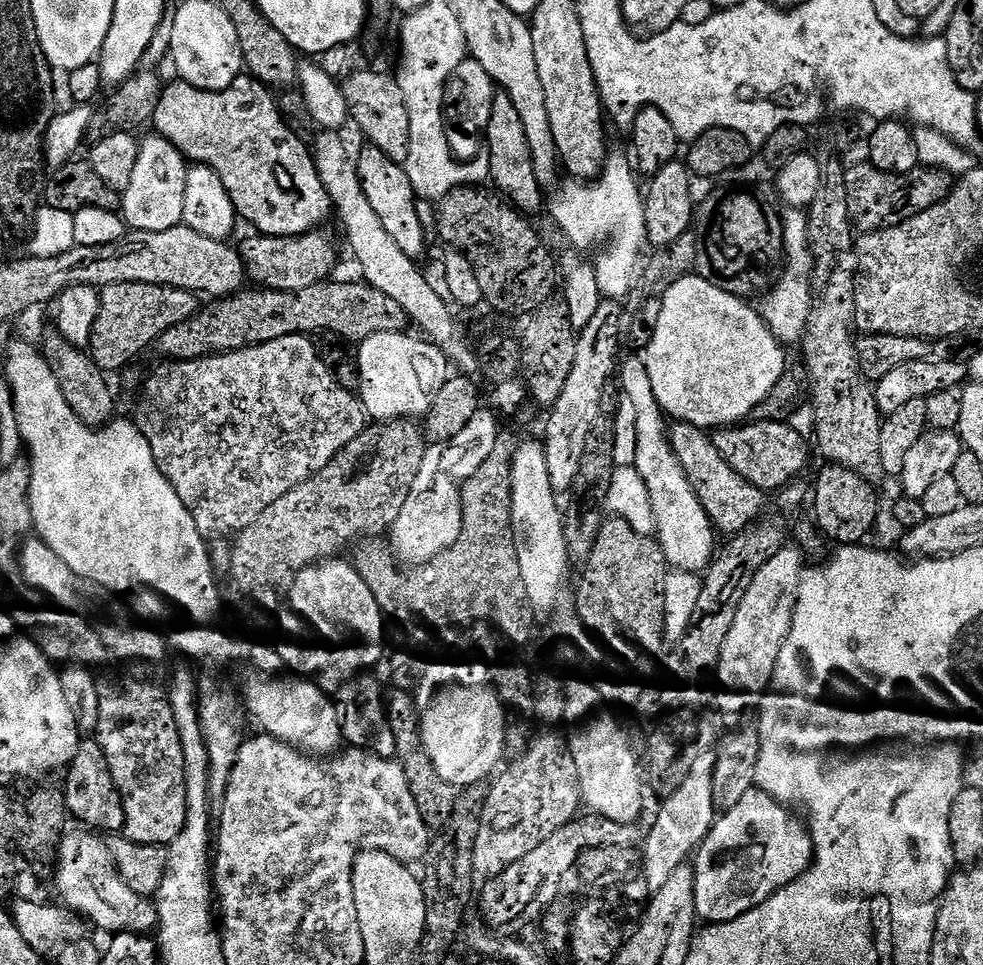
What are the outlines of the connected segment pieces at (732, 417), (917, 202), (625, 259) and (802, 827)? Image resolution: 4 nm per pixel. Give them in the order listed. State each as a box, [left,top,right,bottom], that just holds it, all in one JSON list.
[[642,274,786,430],[844,162,953,233],[552,154,648,301],[694,787,812,924]]

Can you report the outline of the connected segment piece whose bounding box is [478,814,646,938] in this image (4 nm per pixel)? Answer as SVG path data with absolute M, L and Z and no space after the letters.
M584 814L571 820L562 830L558 830L542 846L530 850L526 858L518 858L502 874L491 877L484 889L479 889L478 904L480 912L493 933L504 938L512 938L523 928L539 921L545 911L557 903L560 883L575 869L579 856L591 847L624 846L639 849L644 843L645 829L639 823L610 822L610 818L602 818L595 814Z

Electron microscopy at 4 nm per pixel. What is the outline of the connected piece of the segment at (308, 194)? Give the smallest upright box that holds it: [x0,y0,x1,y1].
[152,74,334,236]

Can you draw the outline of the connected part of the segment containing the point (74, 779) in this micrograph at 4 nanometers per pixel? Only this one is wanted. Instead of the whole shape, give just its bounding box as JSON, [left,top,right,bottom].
[62,738,126,834]

